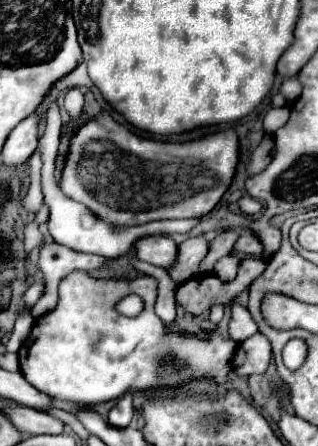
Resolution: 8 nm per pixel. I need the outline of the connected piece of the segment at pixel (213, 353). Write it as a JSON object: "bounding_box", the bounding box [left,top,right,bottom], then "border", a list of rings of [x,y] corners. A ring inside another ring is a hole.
{"bounding_box":[19,270,237,406],"border":[[[81,270],[67,274],[59,284],[57,308],[35,320],[33,334],[29,334],[29,338],[23,342],[23,348],[19,350],[21,374],[39,392],[57,400],[73,402],[77,406],[95,406],[123,398],[125,394],[133,394],[133,392],[181,388],[197,378],[223,386],[233,370],[231,360],[235,356],[237,342],[219,336],[215,330],[203,334],[189,334],[179,330],[175,322],[165,324],[163,320],[159,320],[159,316],[153,310],[155,298],[157,298],[157,286],[155,280],[149,276],[133,278],[133,280],[95,280]],[[131,292],[139,294],[145,300],[145,310],[139,316],[127,318],[117,314],[115,310],[107,310],[107,306],[113,306],[117,300],[121,300],[125,294]]]}

